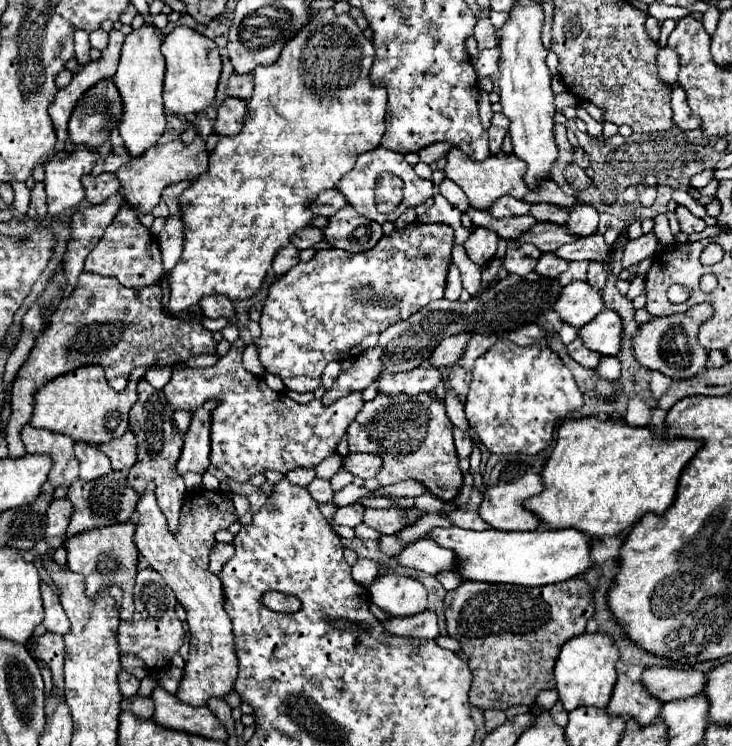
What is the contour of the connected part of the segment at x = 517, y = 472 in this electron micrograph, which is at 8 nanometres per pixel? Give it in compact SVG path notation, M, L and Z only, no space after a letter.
M513 455L505 457L493 467L491 481L487 485L487 493L479 509L481 519L491 523L491 527L499 531L535 531L541 527L541 521L533 511L523 507L523 501L533 495L539 495L539 491L543 491L543 479L535 471L535 467Z

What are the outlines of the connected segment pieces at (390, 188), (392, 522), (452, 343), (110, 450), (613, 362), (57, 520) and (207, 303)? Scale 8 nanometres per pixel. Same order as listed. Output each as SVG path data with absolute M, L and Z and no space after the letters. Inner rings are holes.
M383 172L377 181L375 199L377 211L391 213L403 201L403 182L390 172Z
M389 507L389 509L365 509L363 523L381 531L383 535L395 535L407 525L417 523L423 513L417 507Z
M467 331L443 339L443 341L435 347L435 351L431 353L431 359L429 359L431 365L433 365L433 367L441 367L441 365L451 367L451 365L455 365L455 363L461 359L461 355L465 353L467 341L469 341Z
M127 431L119 439L101 443L99 449L109 455L113 469L117 469L117 471L127 471L137 461L137 439L135 439L133 431Z
M601 357L601 363L597 367L597 373L609 381L615 381L619 379L619 371L621 371L621 365L615 357Z
M67 497L53 499L53 503L47 511L47 533L45 533L45 541L49 543L51 549L59 549L63 545L71 511L73 511L73 507Z
M205 295L203 299L199 299L199 307L203 309L203 314L209 319L218 319L227 317L231 323L237 323L237 315L233 311L233 303L231 299L223 297L223 295Z

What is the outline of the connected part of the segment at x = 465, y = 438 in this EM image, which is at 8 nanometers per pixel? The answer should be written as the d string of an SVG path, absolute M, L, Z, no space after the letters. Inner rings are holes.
M457 427L453 429L453 433L455 433L455 447L457 447L459 457L469 457L471 451L473 451L473 441L471 441L471 437L469 437L465 431L457 429Z

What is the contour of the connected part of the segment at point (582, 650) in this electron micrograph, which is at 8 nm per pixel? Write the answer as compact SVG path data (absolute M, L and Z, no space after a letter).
M601 631L581 633L563 645L559 659L555 663L555 687L559 691L559 701L565 711L573 711L577 707L599 707L605 709L609 705L613 685L617 681L615 663L619 659L619 649L613 643L613 637Z

